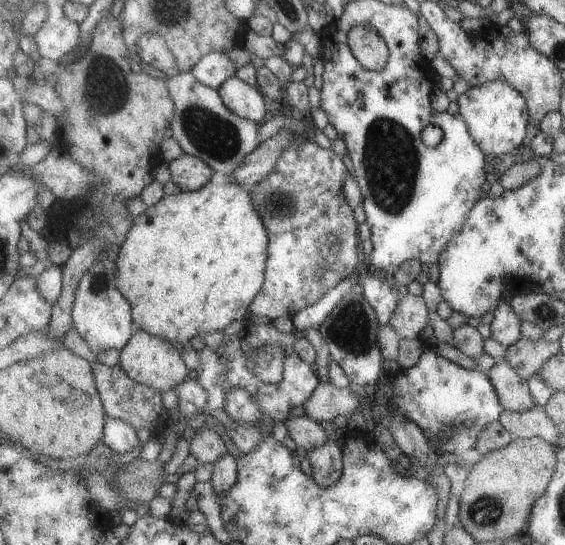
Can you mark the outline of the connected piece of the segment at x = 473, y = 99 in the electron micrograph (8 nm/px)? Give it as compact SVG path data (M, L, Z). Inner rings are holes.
M489 81L471 87L458 100L460 115L468 122L476 143L487 153L501 157L524 145L531 123L531 109L527 97L505 81Z

